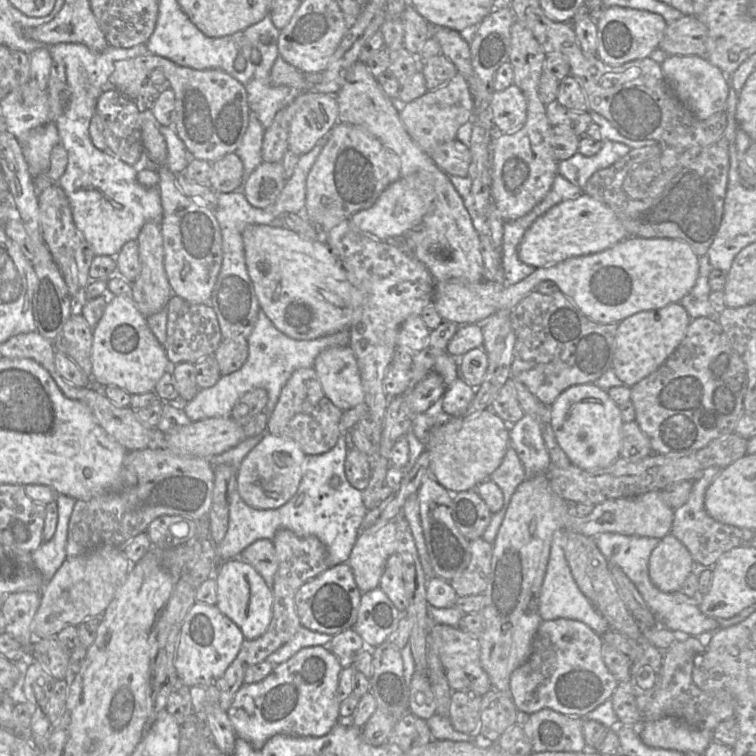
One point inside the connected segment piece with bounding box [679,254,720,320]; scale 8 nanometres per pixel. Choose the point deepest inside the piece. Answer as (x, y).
(696, 302)

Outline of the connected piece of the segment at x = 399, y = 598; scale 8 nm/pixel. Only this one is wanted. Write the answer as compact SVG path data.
M392 554L385 565L379 588L387 595L394 606L404 613L408 607L405 590L403 562L399 554Z

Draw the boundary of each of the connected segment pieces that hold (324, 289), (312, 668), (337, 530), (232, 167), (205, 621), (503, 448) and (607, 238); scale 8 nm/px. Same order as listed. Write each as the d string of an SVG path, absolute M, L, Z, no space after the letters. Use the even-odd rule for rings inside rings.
M247 225L242 232L245 260L260 309L275 327L296 340L313 340L348 329L361 321L362 294L350 282L340 260L325 241L306 239L285 227Z
M328 646L303 648L288 661L274 666L272 672L262 681L243 684L227 711L237 738L248 742L255 750L260 750L273 736L285 734L298 737L322 737L339 722L338 700L339 677L343 667Z
M343 434L341 441L337 441L336 445L328 452L304 459L304 463L308 466L308 476L304 480L303 485L298 489L298 497L305 495L305 500L288 504L282 509L255 509L247 505L240 497L237 489L232 493L229 506L229 521L228 530L223 540L215 545L211 539L194 539L199 540L202 546L203 554L210 554L215 560L215 565L218 565L226 560L237 558L242 551L249 545L259 539L273 540L276 532L280 529L288 529L299 537L316 536L326 547L327 550L327 567L333 567L337 564L348 563L352 548L361 532L361 524L366 515L367 509L363 503L362 491L354 488L345 475L345 459L347 455L347 444L345 435ZM333 476L338 476L341 479L341 484L338 488L330 486L330 479Z
M233 152L211 163L211 173L208 185L217 193L230 193L242 191L243 163L239 156Z
M195 603L182 624L175 655L175 669L188 687L209 687L223 676L237 657L245 638L240 628L215 605Z
M485 409L472 416L448 417L431 430L425 444L430 460L429 473L452 494L476 490L480 483L490 479L491 474L502 463L509 445L509 425L491 409Z
M582 194L575 200L560 202L539 216L524 233L518 247L518 257L527 265L541 268L571 257L601 252L628 236L622 222L609 206Z

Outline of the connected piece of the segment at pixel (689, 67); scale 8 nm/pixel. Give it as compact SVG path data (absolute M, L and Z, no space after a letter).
M668 56L661 64L662 72L677 98L700 120L717 112L726 112L729 80L719 68L700 56Z

